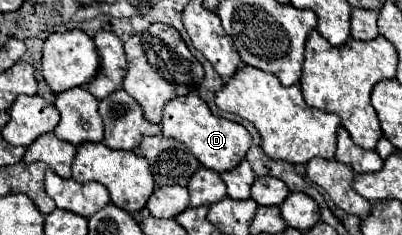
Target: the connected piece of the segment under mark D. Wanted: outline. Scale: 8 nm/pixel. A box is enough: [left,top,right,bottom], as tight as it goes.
[161,93,251,173]

